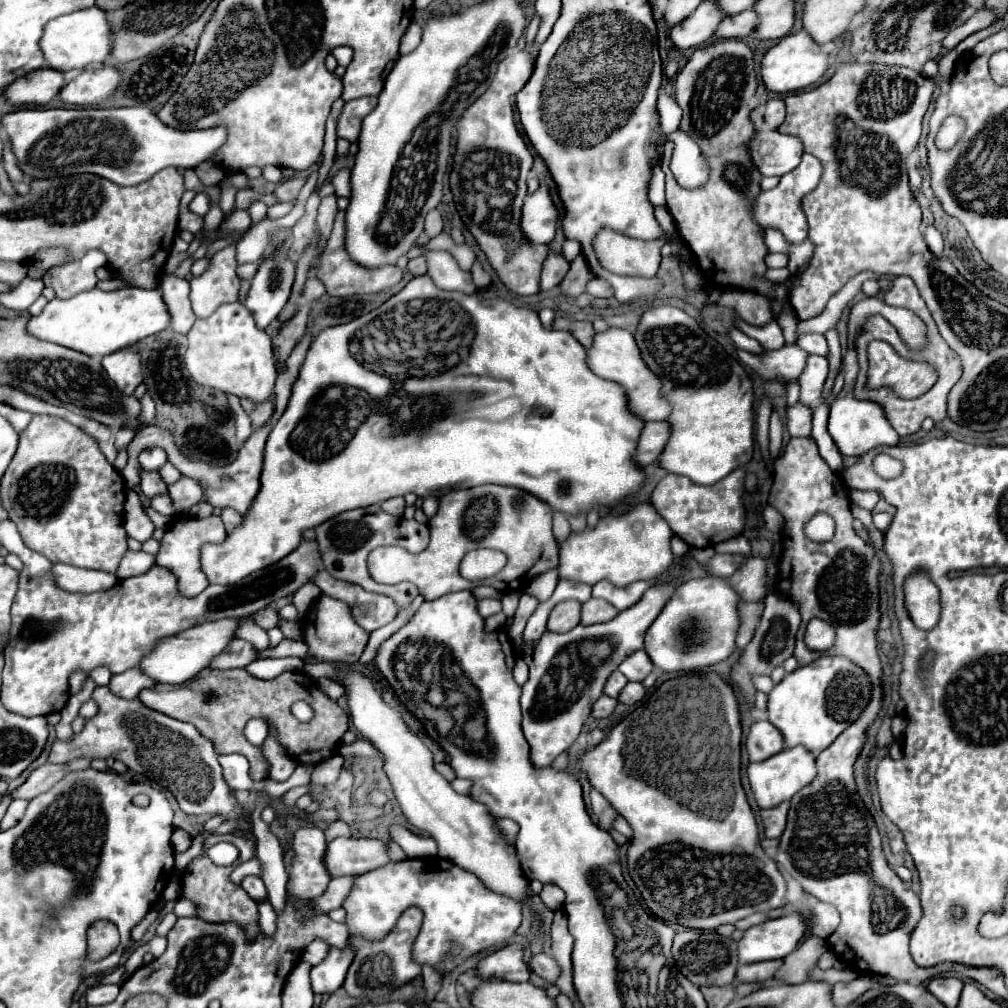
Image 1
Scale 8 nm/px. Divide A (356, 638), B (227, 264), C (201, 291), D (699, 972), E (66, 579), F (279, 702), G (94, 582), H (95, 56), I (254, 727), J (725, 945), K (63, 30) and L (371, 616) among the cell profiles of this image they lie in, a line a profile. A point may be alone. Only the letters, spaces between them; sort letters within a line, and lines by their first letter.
A
B C
D J
E G
F
H K
I
L

